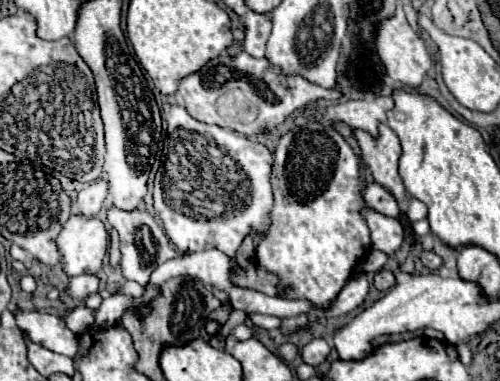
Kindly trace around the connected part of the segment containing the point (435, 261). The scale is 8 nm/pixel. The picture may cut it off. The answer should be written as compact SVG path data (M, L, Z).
M422 252L422 254L420 254L420 262L422 262L428 270L432 270L432 272L438 270L438 268L444 264L442 258L440 258L438 254L434 254L434 252Z

